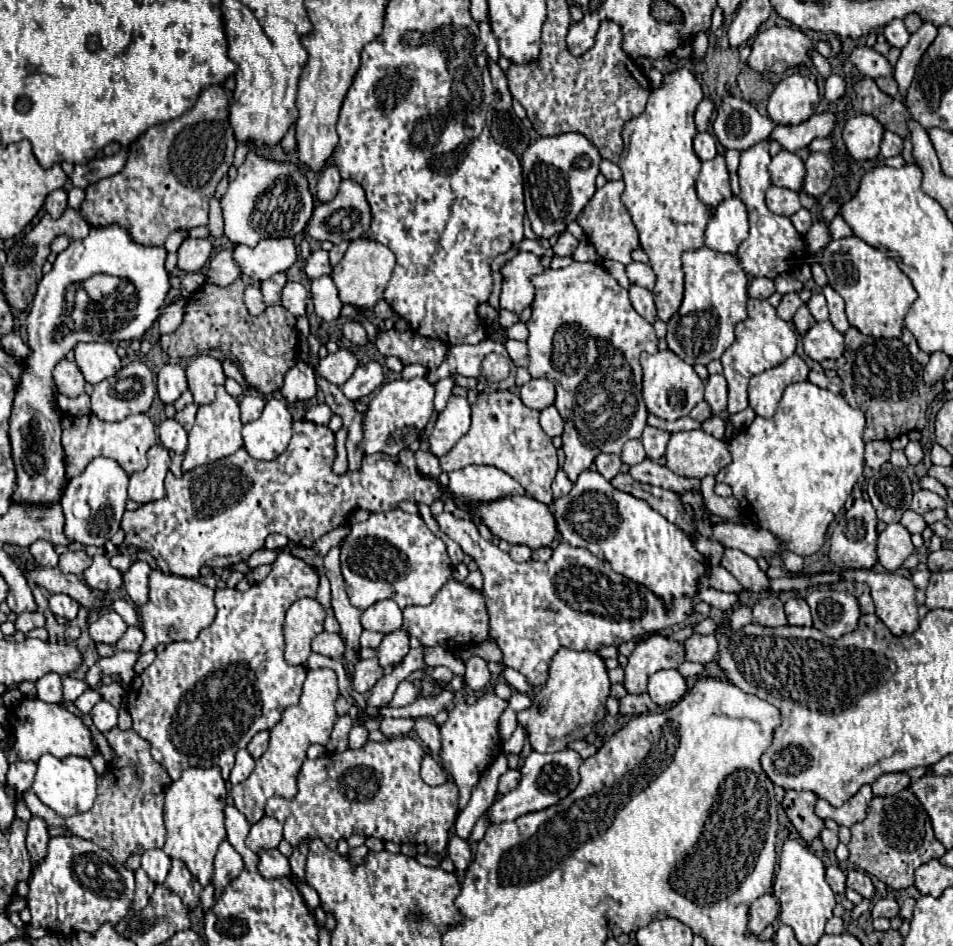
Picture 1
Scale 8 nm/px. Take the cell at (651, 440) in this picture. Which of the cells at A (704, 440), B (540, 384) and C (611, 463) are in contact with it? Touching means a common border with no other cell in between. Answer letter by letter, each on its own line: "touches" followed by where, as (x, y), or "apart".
A: touches (666, 444)
B: apart
C: apart

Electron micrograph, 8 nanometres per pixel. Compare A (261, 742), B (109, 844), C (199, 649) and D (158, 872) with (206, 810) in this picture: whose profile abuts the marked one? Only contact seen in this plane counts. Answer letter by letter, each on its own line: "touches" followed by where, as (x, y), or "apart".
A: apart
B: touches (162, 814)
C: touches (203, 767)
D: touches (166, 854)

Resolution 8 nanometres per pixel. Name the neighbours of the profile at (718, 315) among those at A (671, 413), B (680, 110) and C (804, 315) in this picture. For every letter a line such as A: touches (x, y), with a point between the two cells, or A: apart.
A: touches (680, 358)
B: touches (683, 275)
C: apart

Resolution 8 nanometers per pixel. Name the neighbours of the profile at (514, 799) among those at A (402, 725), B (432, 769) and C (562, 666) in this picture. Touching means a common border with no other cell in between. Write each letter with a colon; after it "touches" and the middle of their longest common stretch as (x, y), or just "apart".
A: apart
B: apart
C: touches (549, 752)

